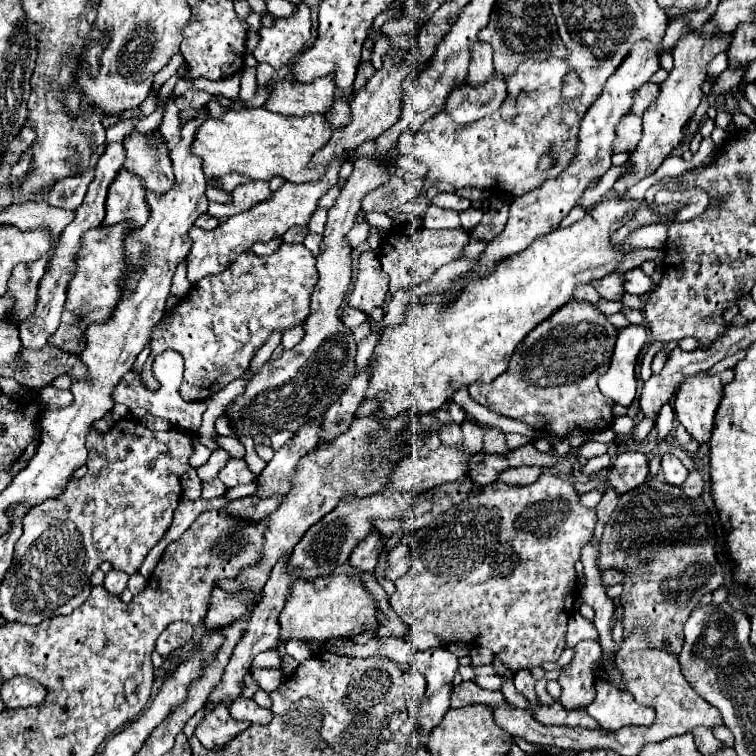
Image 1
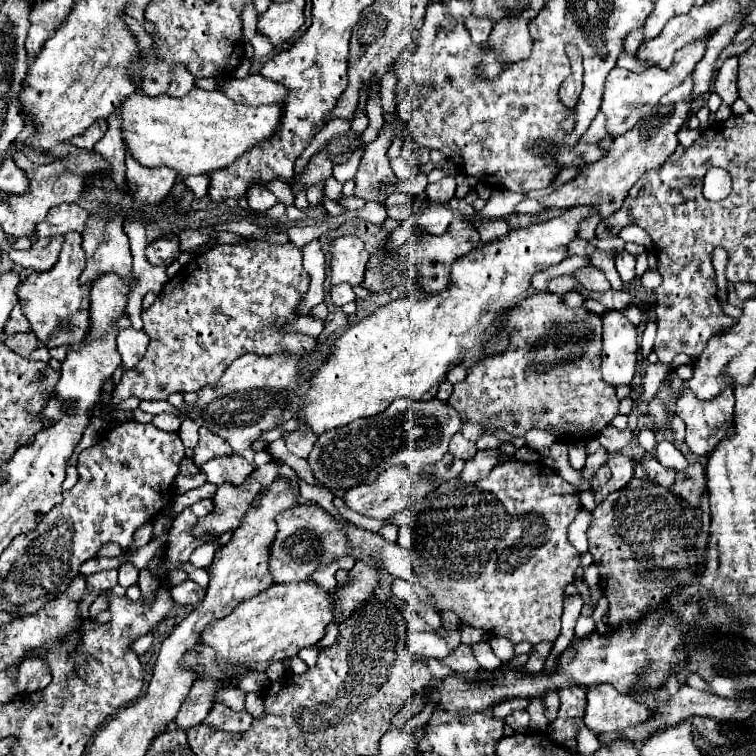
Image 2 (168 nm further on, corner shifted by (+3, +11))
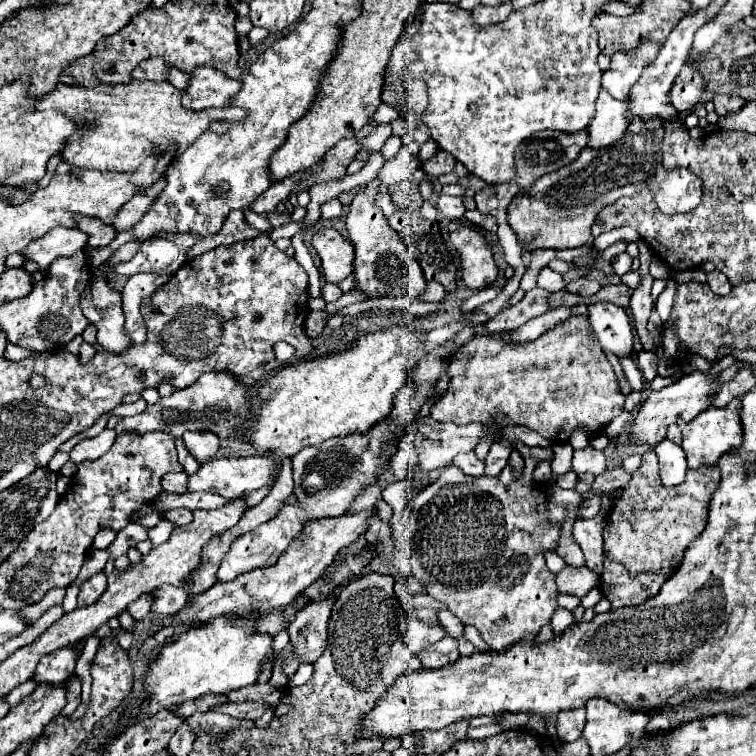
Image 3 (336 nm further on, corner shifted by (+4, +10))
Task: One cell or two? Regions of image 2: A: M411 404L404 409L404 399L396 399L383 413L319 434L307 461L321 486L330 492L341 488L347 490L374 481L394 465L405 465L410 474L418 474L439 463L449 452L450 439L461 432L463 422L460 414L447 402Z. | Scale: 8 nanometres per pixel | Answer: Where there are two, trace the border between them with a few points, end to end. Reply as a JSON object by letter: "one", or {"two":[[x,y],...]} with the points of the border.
{"A":"one"}

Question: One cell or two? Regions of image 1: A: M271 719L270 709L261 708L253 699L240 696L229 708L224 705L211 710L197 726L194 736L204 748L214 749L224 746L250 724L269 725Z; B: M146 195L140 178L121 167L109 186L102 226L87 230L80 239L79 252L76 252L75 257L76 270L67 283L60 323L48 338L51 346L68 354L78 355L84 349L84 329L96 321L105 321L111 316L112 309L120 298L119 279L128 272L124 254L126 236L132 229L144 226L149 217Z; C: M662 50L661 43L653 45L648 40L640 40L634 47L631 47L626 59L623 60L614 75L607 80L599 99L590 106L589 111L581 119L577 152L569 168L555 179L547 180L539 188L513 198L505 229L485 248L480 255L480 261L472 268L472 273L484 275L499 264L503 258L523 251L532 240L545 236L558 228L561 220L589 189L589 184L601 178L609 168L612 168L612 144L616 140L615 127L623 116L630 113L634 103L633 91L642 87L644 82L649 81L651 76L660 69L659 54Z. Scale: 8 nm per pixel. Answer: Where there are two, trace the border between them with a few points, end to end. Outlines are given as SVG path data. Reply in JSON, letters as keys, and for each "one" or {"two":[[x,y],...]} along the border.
{"A":{"two":[[228,708],[228,713],[232,717],[250,723]]},"B":{"two":[[102,226],[125,222],[131,229]]},"C":"one"}

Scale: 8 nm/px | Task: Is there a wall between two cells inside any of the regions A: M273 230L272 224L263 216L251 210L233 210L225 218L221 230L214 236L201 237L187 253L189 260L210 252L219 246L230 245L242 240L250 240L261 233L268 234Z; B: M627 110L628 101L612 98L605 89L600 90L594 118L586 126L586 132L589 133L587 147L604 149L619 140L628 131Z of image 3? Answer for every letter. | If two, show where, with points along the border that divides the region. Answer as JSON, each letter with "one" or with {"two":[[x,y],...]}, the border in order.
{"A":{"two":[[243,209],[244,219],[251,226],[262,232]]},"B":"one"}

